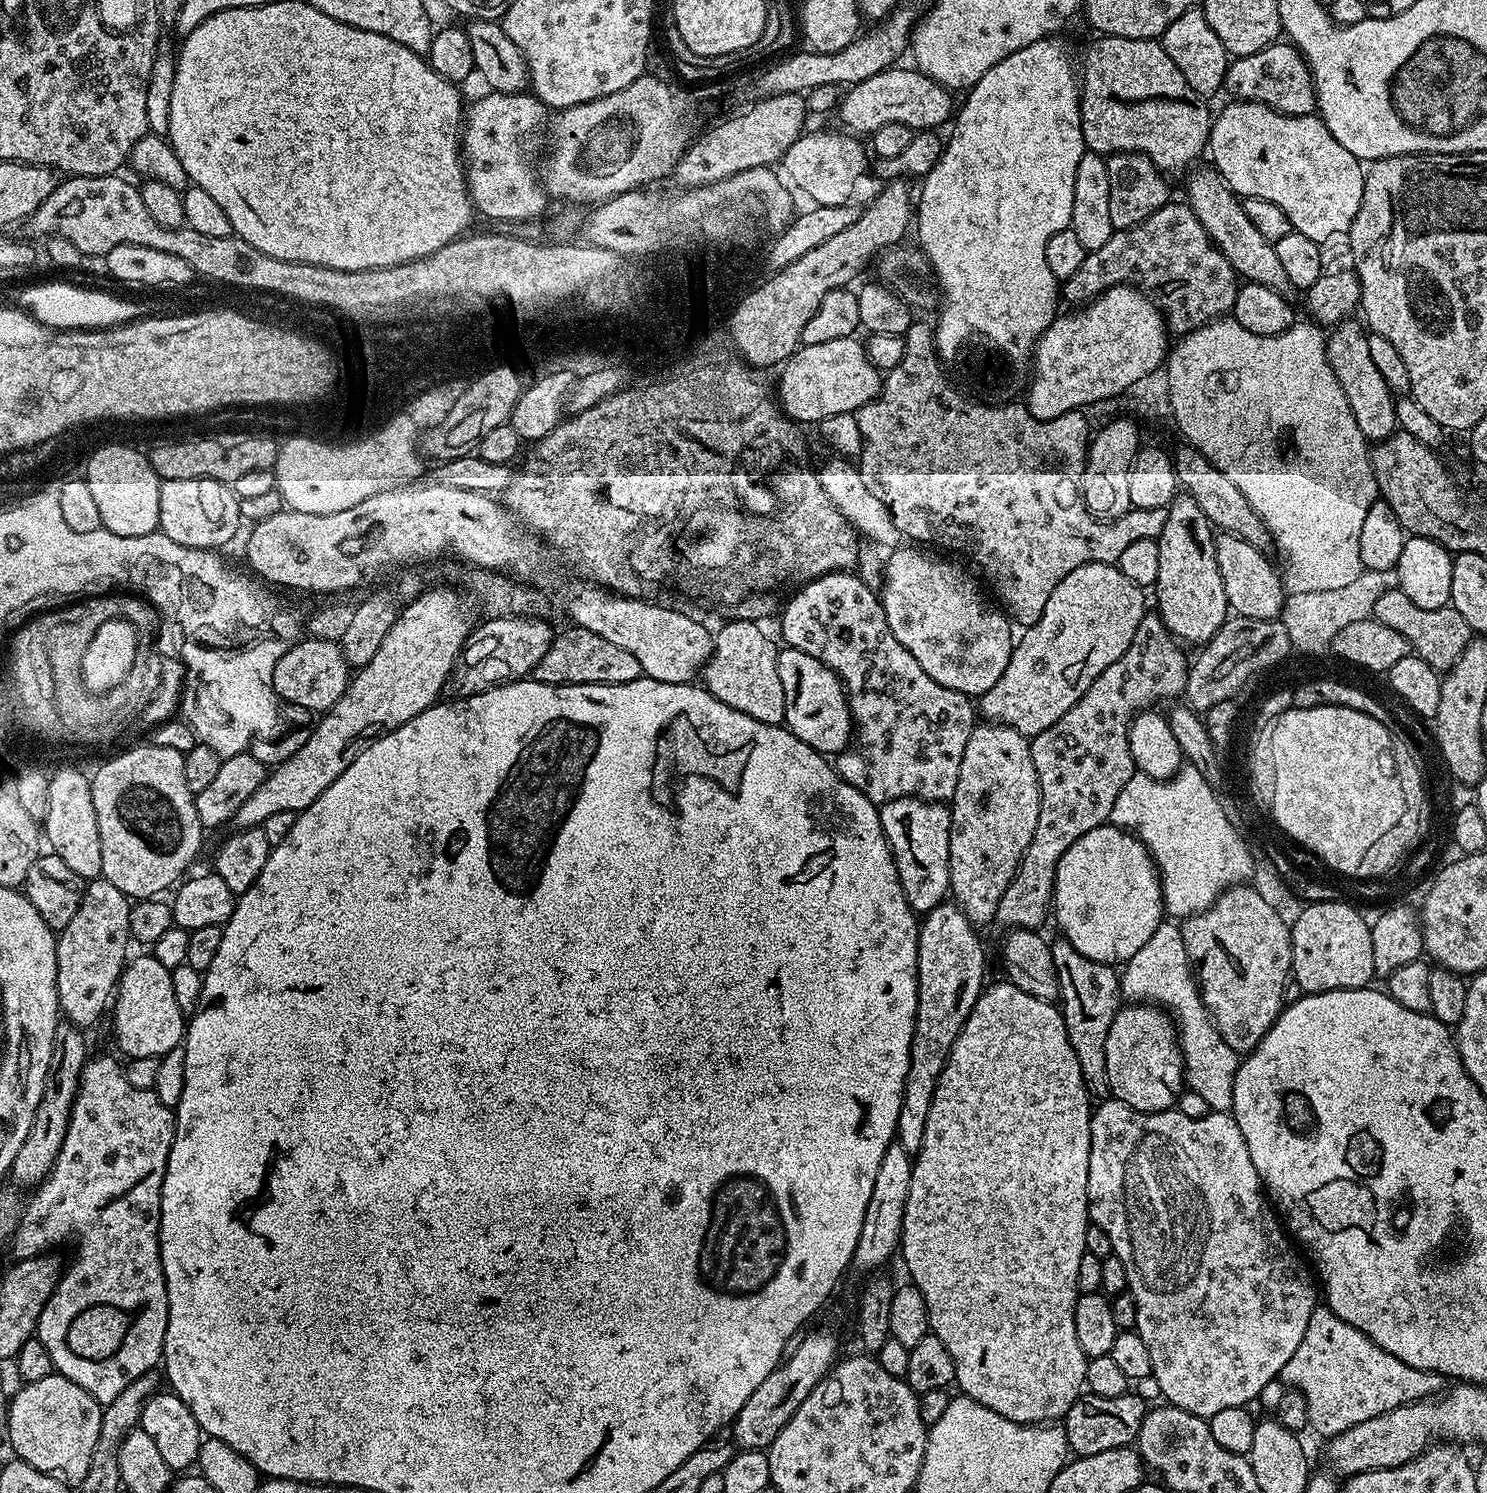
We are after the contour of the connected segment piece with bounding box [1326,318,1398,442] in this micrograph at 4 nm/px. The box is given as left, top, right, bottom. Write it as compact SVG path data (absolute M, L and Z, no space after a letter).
M1348 318L1331 329L1332 336L1330 332L1326 340L1328 361L1336 375L1338 386L1342 386L1346 402L1350 402L1352 417L1354 422L1358 422L1358 430L1362 430L1365 440L1379 442L1397 431L1396 400L1370 358L1365 329L1360 329L1354 321L1355 319Z

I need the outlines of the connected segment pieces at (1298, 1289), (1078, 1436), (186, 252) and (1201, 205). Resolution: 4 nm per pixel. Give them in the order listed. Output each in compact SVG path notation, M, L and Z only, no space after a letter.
M1108 1098L1105 1104L1095 1105L1090 1122L1088 1219L1095 1227L1104 1231L1106 1238L1110 1238L1112 1255L1119 1258L1122 1266L1126 1266L1128 1291L1132 1293L1138 1310L1134 1330L1150 1350L1151 1379L1156 1380L1161 1394L1168 1399L1165 1401L1171 1407L1181 1408L1195 1416L1207 1418L1218 1414L1218 1410L1251 1405L1251 1400L1272 1379L1275 1381L1279 1377L1286 1362L1294 1358L1294 1350L1298 1350L1298 1346L1302 1343L1302 1334L1306 1334L1306 1326L1310 1326L1310 1314L1314 1314L1314 1310L1318 1307L1318 1284L1309 1265L1305 1263L1301 1253L1294 1247L1293 1241L1286 1235L1285 1229L1279 1223L1272 1224L1272 1216L1274 1220L1274 1212L1266 1199L1258 1170L1254 1170L1254 1162L1250 1162L1250 1150L1246 1150L1246 1138L1242 1138L1242 1130L1238 1130L1238 1122L1229 1113L1209 1111L1208 1115L1202 1118L1186 1118L1186 1114L1175 1110L1139 1112L1115 1098Z
M1081 1394L1062 1417L1062 1427L1068 1439L1069 1449L1076 1456L1102 1454L1102 1450L1127 1448L1137 1443L1140 1427L1144 1421L1146 1405L1140 1396L1125 1394L1118 1398L1102 1398Z
M123 175L110 176L68 176L57 183L54 194L34 210L30 217L30 225L41 238L61 236L69 239L81 252L84 258L96 256L103 258L114 246L137 244L150 246L150 250L166 250L166 254L175 254L192 267L197 277L203 278L208 270L216 272L220 268L220 254L224 254L224 246L218 244L222 238L209 238L207 234L198 234L198 230L190 227L167 228L154 222L150 210L146 210L146 202L142 202L142 194L137 185L123 180Z
M1193 167L1187 173L1189 176L1186 203L1194 210L1198 222L1202 222L1206 234L1212 239L1217 250L1224 255L1226 262L1230 262L1237 277L1243 278L1247 283L1270 286L1270 290L1275 292L1291 293L1292 283L1290 278L1286 278L1285 270L1280 264L1275 243L1262 238L1262 233L1255 228L1254 222L1250 222L1241 197L1229 188L1215 167L1200 167Z

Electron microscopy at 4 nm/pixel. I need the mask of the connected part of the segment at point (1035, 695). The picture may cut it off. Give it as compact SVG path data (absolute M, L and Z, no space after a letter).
M1083 564L1078 566L1078 570L1070 570L1070 574L1054 586L1054 594L1050 594L1042 618L1027 625L1023 629L1024 637L1015 641L1010 662L1006 670L1002 670L1002 678L998 678L998 682L979 697L979 715L993 724L1010 726L1029 738L1050 730L1050 726L1054 726L1054 722L1058 722L1058 718L1062 718L1062 714L1066 714L1066 710L1070 710L1070 706L1090 690L1094 678L1126 654L1130 642L1134 642L1138 622L1142 622L1146 615L1144 592L1141 585L1123 576L1116 564Z

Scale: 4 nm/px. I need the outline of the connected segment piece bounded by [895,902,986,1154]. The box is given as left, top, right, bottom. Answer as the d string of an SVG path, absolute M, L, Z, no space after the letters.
M945 902L930 910L919 921L920 937L918 938L918 1006L914 1022L914 1038L910 1046L910 1066L902 1094L902 1110L898 1114L895 1143L902 1145L910 1154L920 1151L922 1134L926 1134L926 1118L930 1114L930 1102L934 1090L940 1081L942 1070L952 1052L954 1042L974 1010L980 993L986 987L984 981L984 948L980 945L977 929L966 918L966 914L955 903Z

